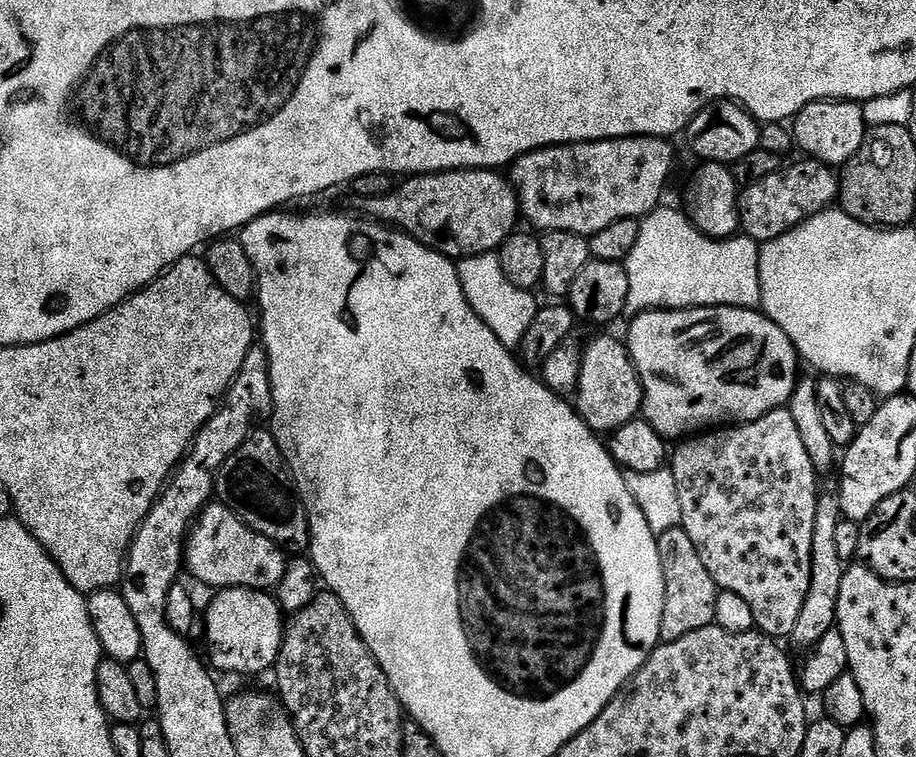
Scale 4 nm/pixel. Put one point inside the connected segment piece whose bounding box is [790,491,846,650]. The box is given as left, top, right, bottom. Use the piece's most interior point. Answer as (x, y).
(818, 616)

